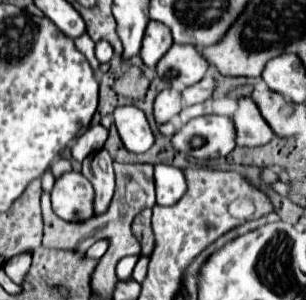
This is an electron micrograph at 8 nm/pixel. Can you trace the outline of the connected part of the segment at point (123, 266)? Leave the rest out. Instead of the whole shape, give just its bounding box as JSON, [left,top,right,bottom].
[117,257,139,279]

